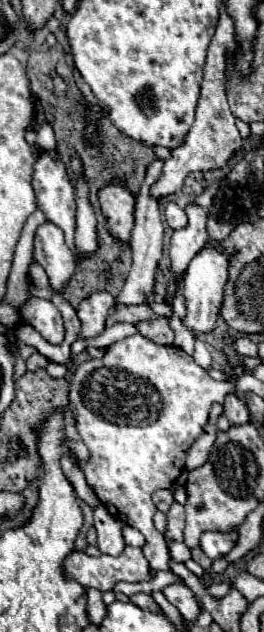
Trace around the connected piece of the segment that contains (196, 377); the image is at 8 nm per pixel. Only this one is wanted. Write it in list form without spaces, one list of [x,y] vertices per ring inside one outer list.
[[[132,335],[132,337],[126,337],[114,345],[108,347],[106,355],[102,359],[88,359],[86,363],[82,363],[74,377],[72,377],[72,383],[70,383],[70,405],[72,405],[72,411],[74,411],[74,417],[76,417],[76,429],[82,437],[82,441],[86,443],[88,451],[90,451],[90,463],[86,465],[86,481],[88,485],[94,489],[96,497],[102,501],[102,505],[116,517],[120,519],[122,523],[138,529],[144,537],[146,537],[146,543],[142,547],[144,551],[144,557],[148,559],[150,567],[152,569],[170,569],[168,567],[168,547],[166,547],[166,541],[164,541],[164,535],[156,531],[154,527],[154,513],[156,513],[156,505],[152,505],[152,493],[156,489],[164,489],[164,487],[170,487],[178,475],[182,473],[184,469],[184,461],[186,461],[186,451],[190,449],[190,445],[196,441],[196,437],[202,433],[202,427],[206,425],[208,421],[208,413],[210,413],[210,407],[212,403],[222,403],[222,389],[212,389],[212,381],[206,381],[206,371],[188,355],[184,353],[182,349],[174,347],[174,345],[156,345],[152,341],[148,341],[146,337],[142,335]]]

